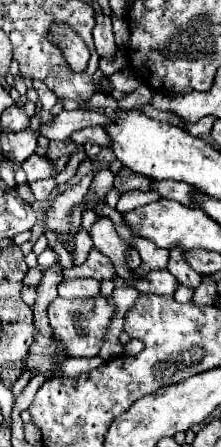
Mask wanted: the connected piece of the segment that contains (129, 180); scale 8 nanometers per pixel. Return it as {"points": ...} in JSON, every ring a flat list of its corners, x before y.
{"points":[[123,168,117,178,115,178,115,188,123,194,123,192,131,192,131,190,143,190,149,192,151,190,151,178,147,176,135,176,135,172,131,172,129,168]]}

